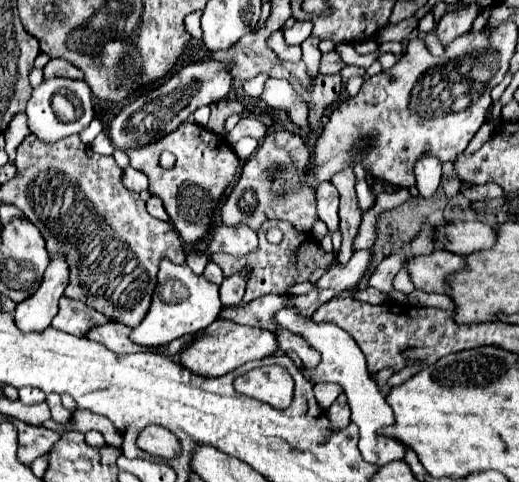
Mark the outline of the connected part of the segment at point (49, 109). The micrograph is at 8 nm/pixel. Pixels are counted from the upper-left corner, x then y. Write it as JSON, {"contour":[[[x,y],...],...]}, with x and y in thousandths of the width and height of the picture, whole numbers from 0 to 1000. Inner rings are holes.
{"contour":[[[137,162],[83,166],[83,174],[64,187],[52,212],[56,274],[71,282],[79,295],[110,295],[133,278],[156,278],[183,245],[179,220],[183,207],[175,183],[160,166],[137,166]]]}

